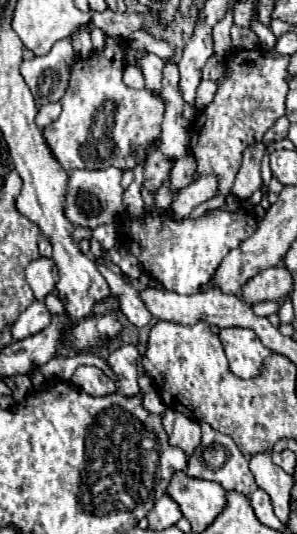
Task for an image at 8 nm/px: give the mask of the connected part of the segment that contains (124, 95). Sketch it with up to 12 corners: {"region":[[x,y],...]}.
{"region":[[127,40],[77,58],[55,160],[133,170],[161,144],[165,102],[123,82]]}

